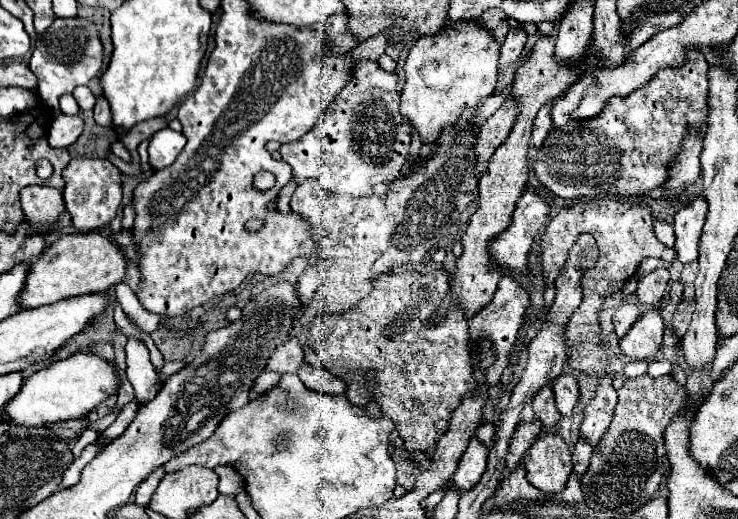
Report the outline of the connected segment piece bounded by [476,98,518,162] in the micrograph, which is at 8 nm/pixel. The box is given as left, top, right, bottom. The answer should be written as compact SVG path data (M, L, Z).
M508 98L480 128L478 132L478 144L476 154L480 162L488 162L488 158L494 154L494 150L506 140L510 134L510 128L514 126L514 120L518 118L518 104L514 98Z

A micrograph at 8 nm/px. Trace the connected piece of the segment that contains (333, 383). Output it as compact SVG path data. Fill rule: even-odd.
M304 362L304 366L298 372L300 380L306 384L306 388L322 392L322 394L342 394L342 380L336 378L332 372L314 368L310 362Z

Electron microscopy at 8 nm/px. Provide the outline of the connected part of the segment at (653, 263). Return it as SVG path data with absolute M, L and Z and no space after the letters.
M646 258L641 262L636 276L642 278L656 268L666 268L668 270L671 266L671 262L664 262L657 258Z

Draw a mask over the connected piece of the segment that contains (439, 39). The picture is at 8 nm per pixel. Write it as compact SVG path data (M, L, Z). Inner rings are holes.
M476 20L458 22L434 36L420 36L404 64L404 90L400 110L420 132L424 144L432 144L446 124L456 124L462 108L480 106L496 88L498 42Z

